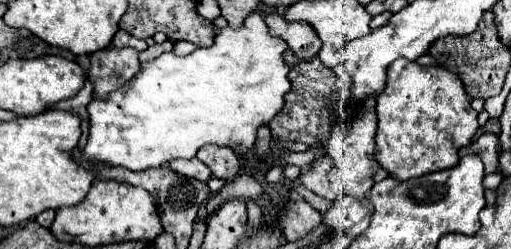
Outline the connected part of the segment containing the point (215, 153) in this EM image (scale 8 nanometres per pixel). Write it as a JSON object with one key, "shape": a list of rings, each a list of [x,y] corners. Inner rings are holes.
{"shape":[[[205,145],[199,149],[197,157],[211,169],[213,177],[229,181],[239,173],[239,157],[229,147]]]}

